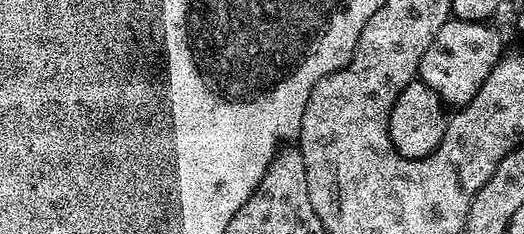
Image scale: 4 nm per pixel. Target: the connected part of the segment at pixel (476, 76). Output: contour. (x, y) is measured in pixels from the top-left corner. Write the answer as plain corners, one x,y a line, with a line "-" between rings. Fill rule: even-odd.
450,18
438,30
438,34
434,34
430,50
422,54
419,79
429,84
445,105
471,105
483,93
486,78
490,78
490,72
505,51
499,30
492,26
488,22
466,22

